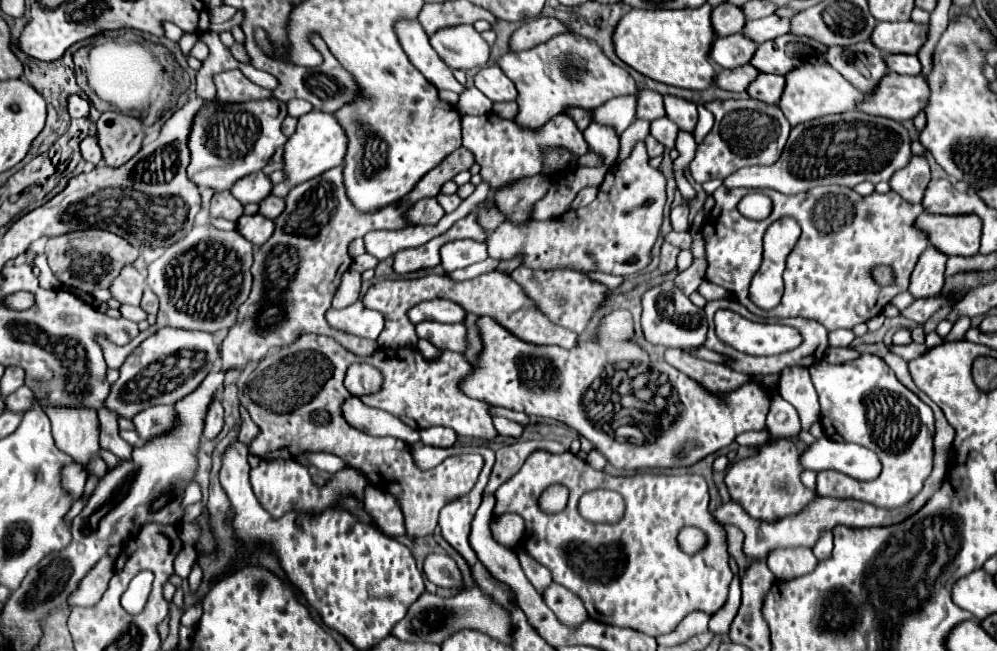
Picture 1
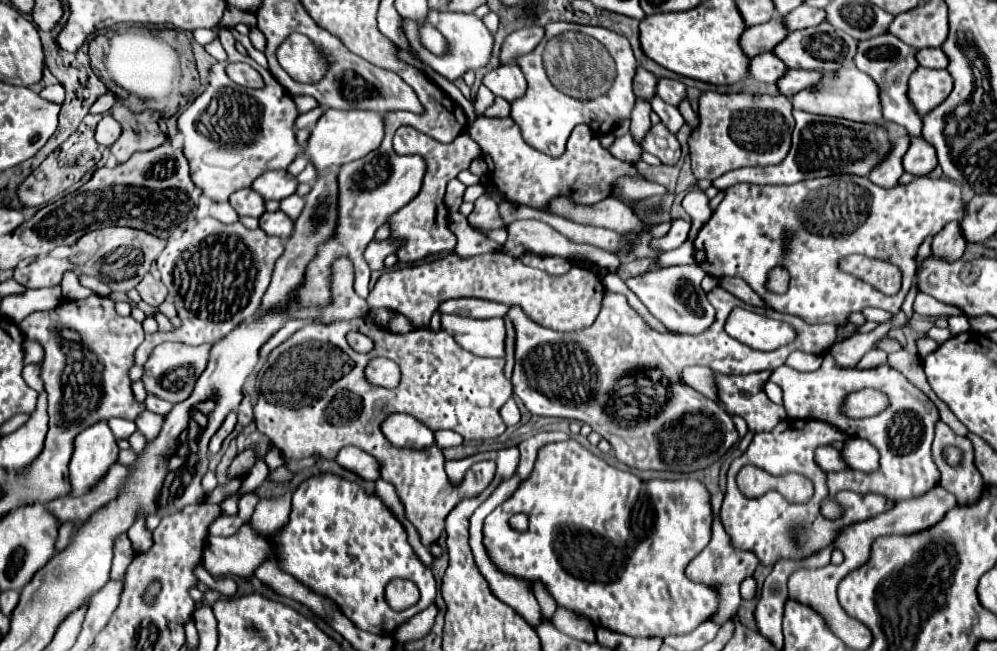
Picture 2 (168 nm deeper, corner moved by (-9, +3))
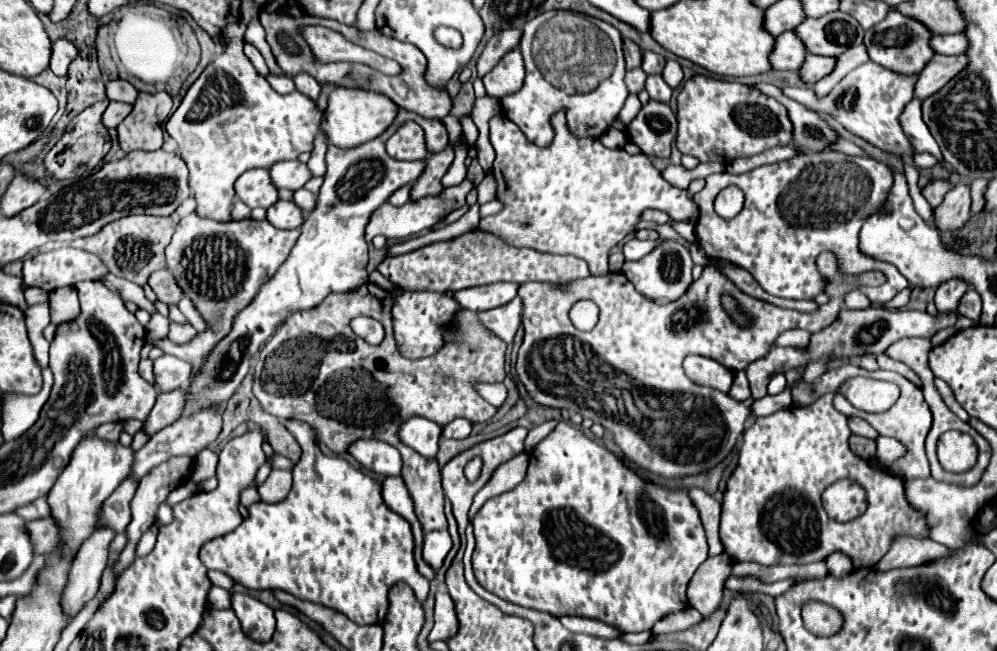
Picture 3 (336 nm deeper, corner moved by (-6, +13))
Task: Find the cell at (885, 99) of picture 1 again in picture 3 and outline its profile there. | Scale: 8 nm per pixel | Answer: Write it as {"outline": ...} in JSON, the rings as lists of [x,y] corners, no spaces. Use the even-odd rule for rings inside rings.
{"outline":[[[934,55],[924,67],[924,71],[920,71],[914,95],[924,101],[926,97],[934,95],[940,87],[944,87],[952,77],[956,77],[966,65],[968,65],[966,55],[958,55],[958,57]]]}

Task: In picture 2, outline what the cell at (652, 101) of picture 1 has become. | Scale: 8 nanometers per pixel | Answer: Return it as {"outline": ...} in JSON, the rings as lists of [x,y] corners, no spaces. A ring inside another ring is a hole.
{"outline":[[[639,67],[637,75],[635,75],[635,81],[633,81],[633,91],[635,91],[637,99],[651,101],[657,95],[657,79],[649,71]]]}

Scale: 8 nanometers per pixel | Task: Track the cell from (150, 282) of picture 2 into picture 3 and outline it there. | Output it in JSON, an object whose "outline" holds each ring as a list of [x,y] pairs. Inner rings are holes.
{"outline":[[[168,269],[152,273],[148,285],[154,289],[154,293],[158,295],[158,299],[162,303],[166,303],[166,305],[176,305],[182,299],[182,295],[184,295],[184,291],[178,287],[174,275]]]}

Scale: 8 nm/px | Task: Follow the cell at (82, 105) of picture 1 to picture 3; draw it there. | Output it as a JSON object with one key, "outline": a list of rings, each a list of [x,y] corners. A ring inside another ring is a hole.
{"outline":[[[116,79],[106,83],[106,95],[110,101],[124,101],[124,103],[134,103],[138,91],[126,81],[126,79]]]}

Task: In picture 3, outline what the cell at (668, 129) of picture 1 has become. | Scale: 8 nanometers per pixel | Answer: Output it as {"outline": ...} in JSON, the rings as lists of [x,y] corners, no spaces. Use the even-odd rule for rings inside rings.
{"outline":[[[648,75],[648,79],[646,79],[646,91],[648,91],[648,95],[652,99],[664,101],[664,103],[668,103],[670,97],[672,97],[672,89],[662,79],[662,75]]]}

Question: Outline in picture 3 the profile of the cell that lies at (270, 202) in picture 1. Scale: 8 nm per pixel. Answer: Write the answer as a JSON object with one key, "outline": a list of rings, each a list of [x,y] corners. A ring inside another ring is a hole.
{"outline":[[[298,189],[294,193],[294,201],[298,203],[298,207],[302,207],[306,213],[310,213],[316,207],[316,199],[308,189]]]}

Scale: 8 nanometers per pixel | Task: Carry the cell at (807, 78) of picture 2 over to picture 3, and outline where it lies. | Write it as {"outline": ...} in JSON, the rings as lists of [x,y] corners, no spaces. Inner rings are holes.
{"outline":[[[808,55],[804,61],[804,67],[800,67],[798,75],[802,81],[814,85],[820,81],[824,75],[830,75],[832,69],[836,67],[836,57],[820,57],[820,55]]]}

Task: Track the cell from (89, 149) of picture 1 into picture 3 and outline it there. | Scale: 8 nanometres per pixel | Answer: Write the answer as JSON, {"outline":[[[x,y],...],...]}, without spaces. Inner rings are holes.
{"outline":[[[110,101],[108,109],[106,109],[104,115],[102,115],[102,121],[104,121],[104,125],[106,125],[108,129],[116,129],[116,127],[126,119],[126,115],[128,115],[130,111],[132,111],[132,105],[120,103],[120,101]]]}

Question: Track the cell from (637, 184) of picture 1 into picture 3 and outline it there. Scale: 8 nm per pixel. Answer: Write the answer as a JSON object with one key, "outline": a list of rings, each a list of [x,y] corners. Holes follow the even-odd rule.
{"outline":[[[634,67],[634,69],[626,71],[626,85],[628,85],[630,93],[642,91],[644,89],[644,81],[646,81],[646,75],[644,75],[642,67]]]}

